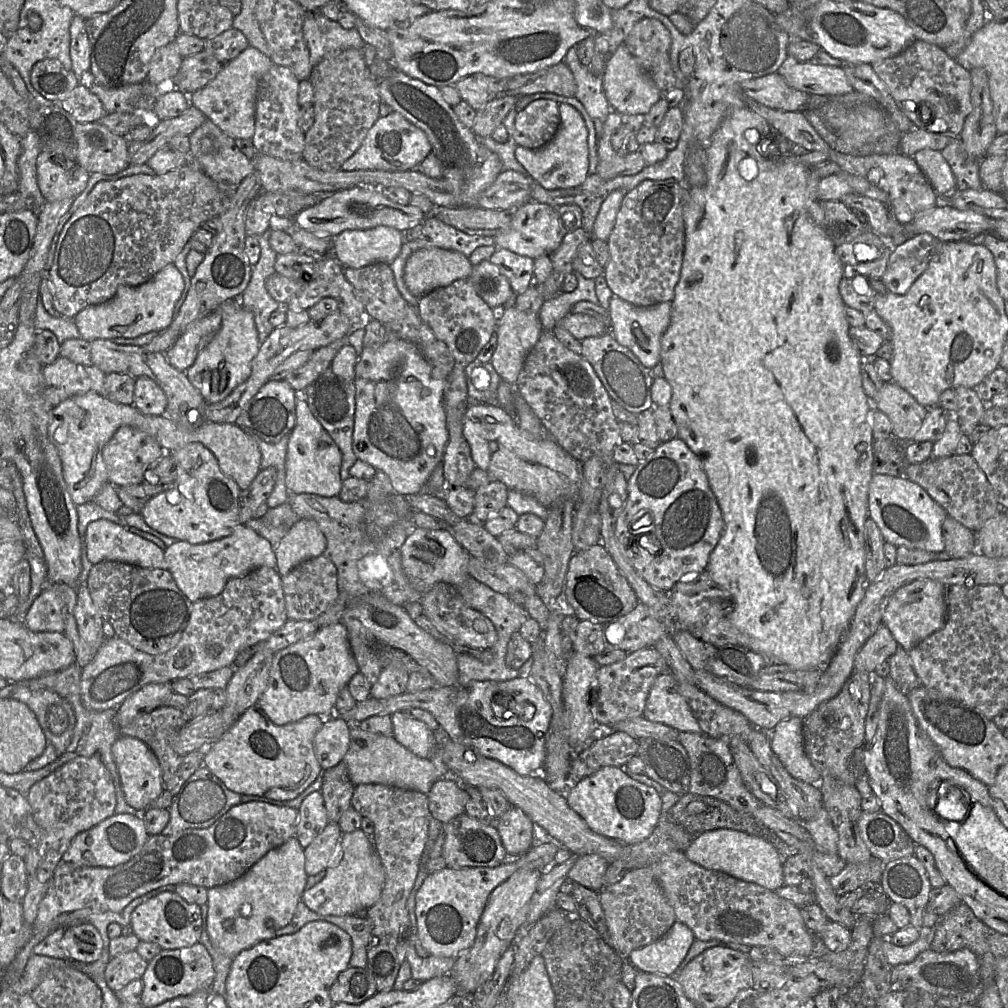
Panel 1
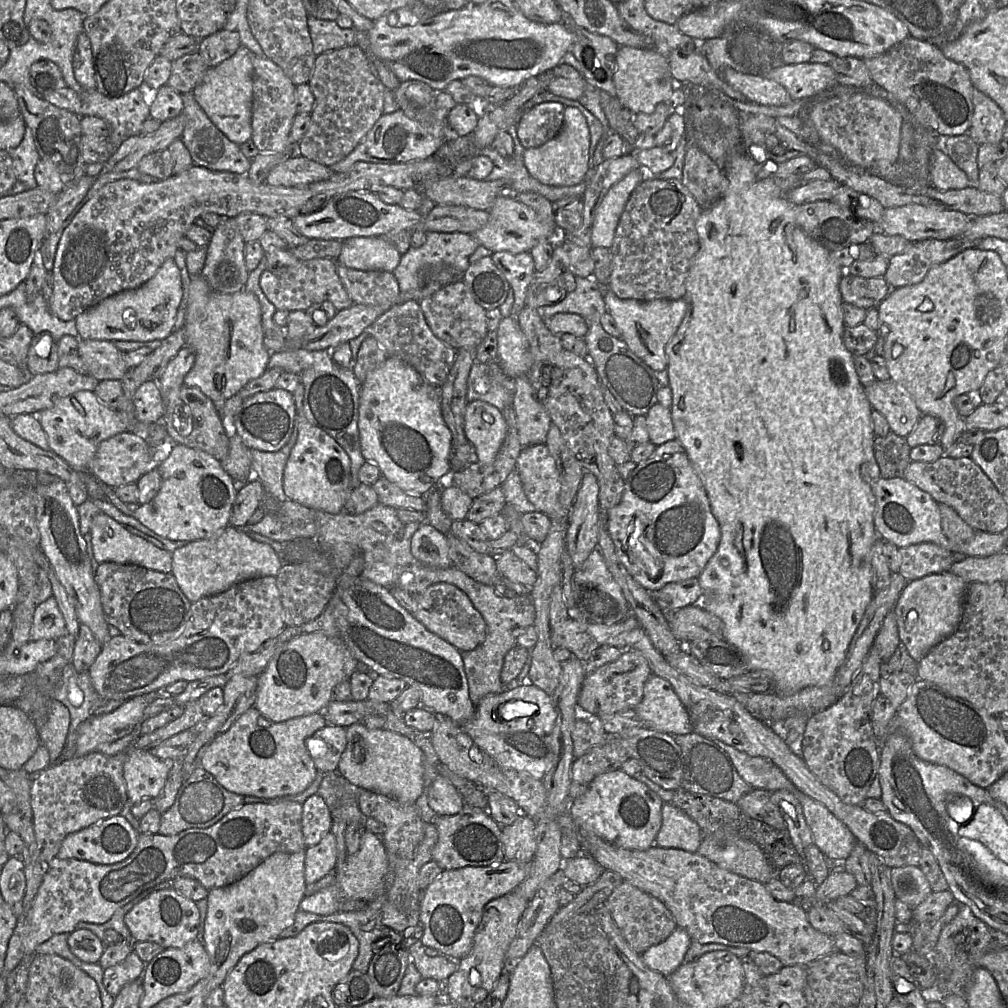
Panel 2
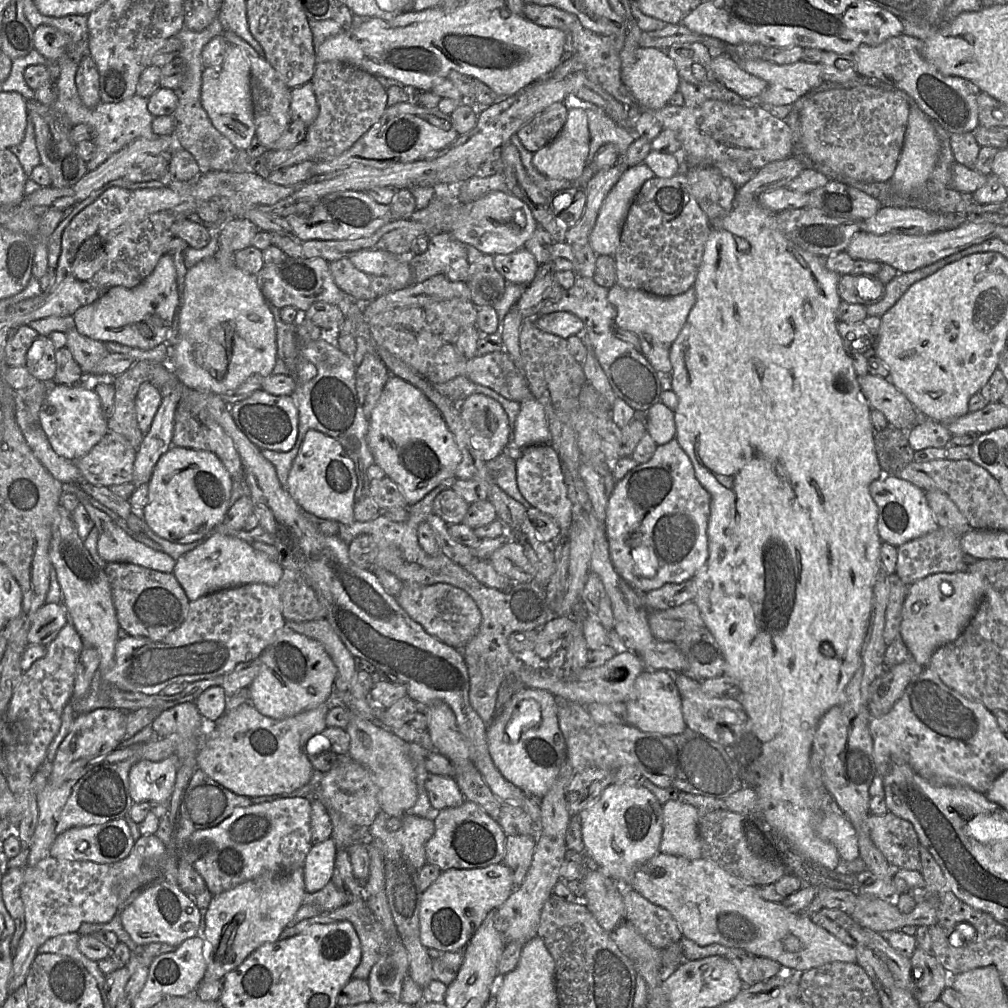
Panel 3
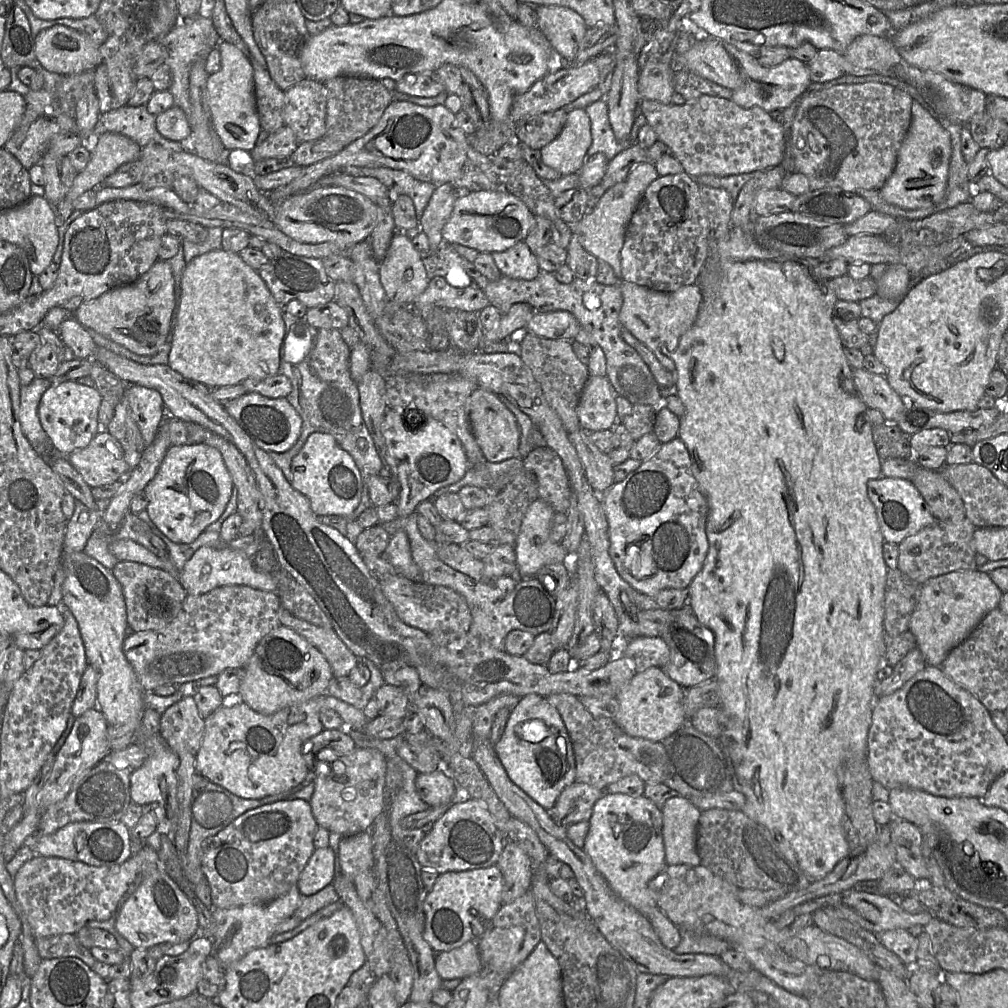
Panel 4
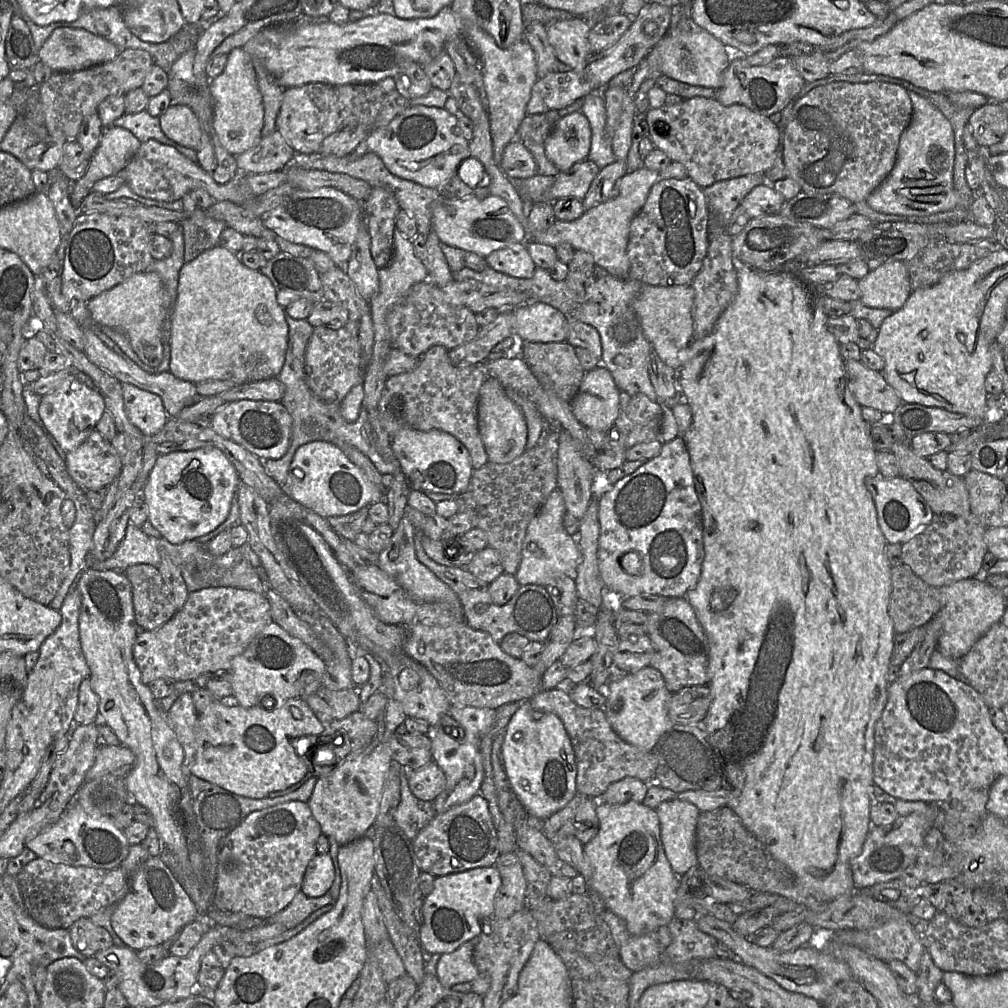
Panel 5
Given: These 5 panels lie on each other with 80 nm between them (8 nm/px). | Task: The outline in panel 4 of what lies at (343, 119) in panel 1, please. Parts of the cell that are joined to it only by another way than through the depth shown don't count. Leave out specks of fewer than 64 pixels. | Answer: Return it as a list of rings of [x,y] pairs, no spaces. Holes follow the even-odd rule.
[[[341,75],[323,82],[327,90],[326,131],[323,137],[340,142],[344,147],[373,128],[392,101],[392,92],[381,81],[353,75]]]

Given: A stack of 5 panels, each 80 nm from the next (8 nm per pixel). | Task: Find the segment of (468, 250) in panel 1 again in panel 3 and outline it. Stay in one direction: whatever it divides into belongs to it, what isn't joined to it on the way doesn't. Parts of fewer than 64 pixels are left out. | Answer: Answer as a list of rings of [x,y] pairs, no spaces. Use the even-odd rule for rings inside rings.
[[[450,232],[430,236],[427,250],[411,257],[413,283],[422,283],[441,274],[451,281],[467,284],[470,263],[466,246]]]

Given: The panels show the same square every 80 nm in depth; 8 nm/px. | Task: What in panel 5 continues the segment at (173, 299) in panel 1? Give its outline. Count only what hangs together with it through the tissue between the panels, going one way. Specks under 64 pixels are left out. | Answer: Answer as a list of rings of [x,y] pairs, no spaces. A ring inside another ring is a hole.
[[[136,273],[122,283],[91,298],[87,308],[96,323],[125,334],[144,365],[153,369],[159,366],[163,358],[161,331],[167,314],[166,291],[159,274]]]

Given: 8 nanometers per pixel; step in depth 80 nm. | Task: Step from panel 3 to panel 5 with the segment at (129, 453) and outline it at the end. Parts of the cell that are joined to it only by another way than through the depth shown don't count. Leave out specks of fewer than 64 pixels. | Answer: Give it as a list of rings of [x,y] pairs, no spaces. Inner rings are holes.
[[[97,430],[74,450],[67,452],[65,461],[69,475],[85,491],[107,487],[121,469],[121,458],[116,449]]]

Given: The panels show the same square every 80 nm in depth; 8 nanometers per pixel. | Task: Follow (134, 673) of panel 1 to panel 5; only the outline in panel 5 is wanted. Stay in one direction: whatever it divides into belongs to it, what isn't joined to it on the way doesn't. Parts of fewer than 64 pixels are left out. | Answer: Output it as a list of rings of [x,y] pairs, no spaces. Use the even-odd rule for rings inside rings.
[[[210,587],[203,588],[197,591],[189,592],[189,596],[184,606],[178,610],[171,619],[155,630],[140,630],[133,645],[133,657],[141,672],[142,682],[149,684],[155,679],[170,679],[172,681],[184,681],[198,677],[204,673],[217,673],[219,671],[229,671],[232,660],[243,653],[250,641],[260,633],[267,625],[273,621],[271,615],[271,605],[264,594],[259,594],[254,591],[238,589],[233,587]]]

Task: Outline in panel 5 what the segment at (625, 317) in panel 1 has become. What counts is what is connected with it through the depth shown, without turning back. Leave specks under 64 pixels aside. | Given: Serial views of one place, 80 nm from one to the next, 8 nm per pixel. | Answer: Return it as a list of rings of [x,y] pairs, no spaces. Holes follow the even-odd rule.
[[[643,285],[633,302],[642,331],[654,351],[667,366],[678,371],[682,366],[684,351],[693,337],[694,297],[695,292],[691,285],[671,287]]]

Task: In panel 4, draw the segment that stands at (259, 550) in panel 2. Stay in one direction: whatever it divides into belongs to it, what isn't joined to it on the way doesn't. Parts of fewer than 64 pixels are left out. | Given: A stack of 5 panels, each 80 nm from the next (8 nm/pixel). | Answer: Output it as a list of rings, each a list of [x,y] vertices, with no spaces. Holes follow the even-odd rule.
[[[230,546],[216,549],[199,548],[185,563],[179,581],[189,595],[201,595],[223,586],[248,586],[264,591],[277,592],[278,579],[274,574],[258,570],[253,561],[242,551]]]

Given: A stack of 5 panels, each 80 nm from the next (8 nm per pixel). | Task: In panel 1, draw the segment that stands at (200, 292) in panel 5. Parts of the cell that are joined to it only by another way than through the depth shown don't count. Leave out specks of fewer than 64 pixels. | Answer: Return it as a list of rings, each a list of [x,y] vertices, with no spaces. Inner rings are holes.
[[[233,299],[220,305],[222,323],[211,342],[198,354],[195,362],[186,370],[189,382],[201,393],[207,403],[224,400],[251,374],[251,364],[260,347],[254,315]]]

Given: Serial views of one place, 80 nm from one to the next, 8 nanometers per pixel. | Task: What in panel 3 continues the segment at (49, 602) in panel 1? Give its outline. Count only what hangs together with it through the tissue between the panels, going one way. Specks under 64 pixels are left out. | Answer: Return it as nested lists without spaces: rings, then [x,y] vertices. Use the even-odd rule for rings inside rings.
[[[45,603],[37,609],[28,631],[28,644],[48,645],[68,622],[68,613],[62,603]]]

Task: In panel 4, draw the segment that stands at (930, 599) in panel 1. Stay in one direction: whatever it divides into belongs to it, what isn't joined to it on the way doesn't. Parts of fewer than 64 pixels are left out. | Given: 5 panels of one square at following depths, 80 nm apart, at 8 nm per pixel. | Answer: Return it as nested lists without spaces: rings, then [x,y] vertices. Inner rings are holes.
[[[976,570],[949,572],[920,585],[919,596],[909,621],[916,647],[929,666],[940,666],[949,652],[962,643],[983,617],[999,606],[1002,591],[989,574]]]

